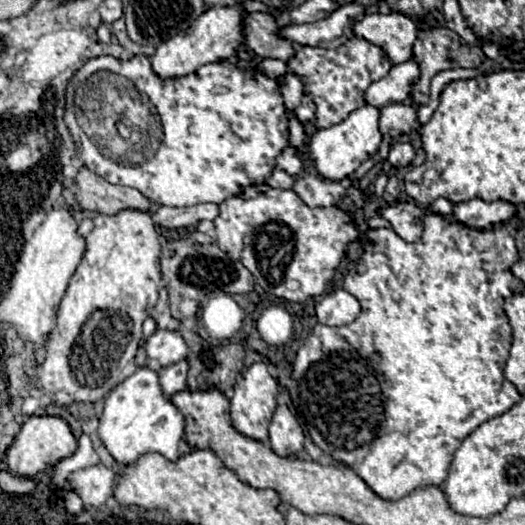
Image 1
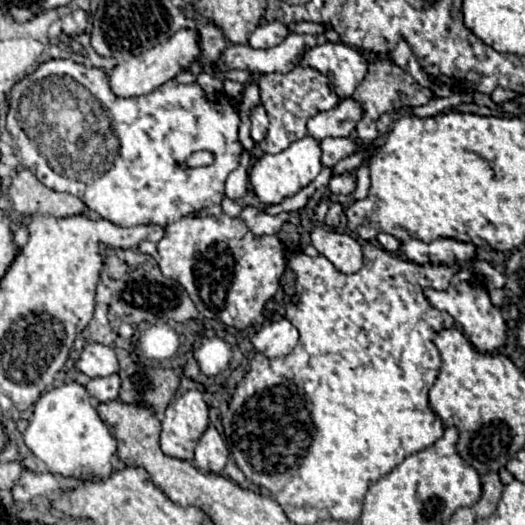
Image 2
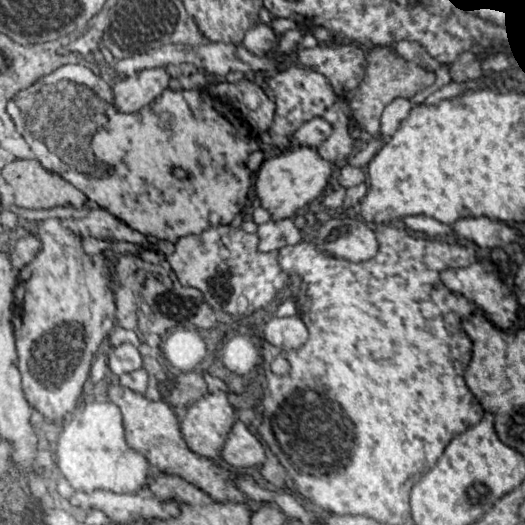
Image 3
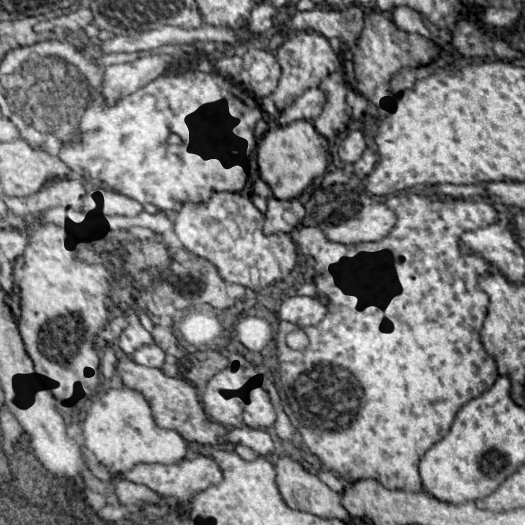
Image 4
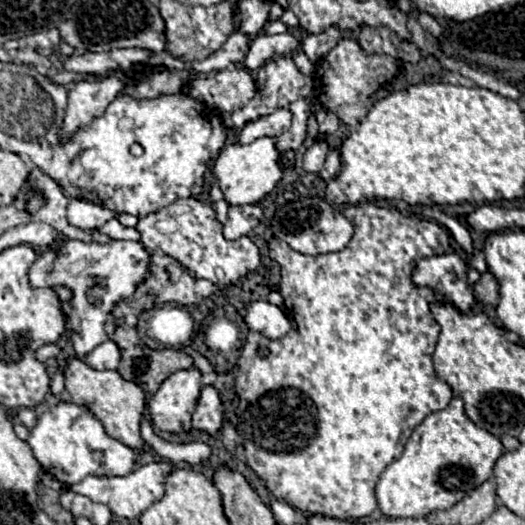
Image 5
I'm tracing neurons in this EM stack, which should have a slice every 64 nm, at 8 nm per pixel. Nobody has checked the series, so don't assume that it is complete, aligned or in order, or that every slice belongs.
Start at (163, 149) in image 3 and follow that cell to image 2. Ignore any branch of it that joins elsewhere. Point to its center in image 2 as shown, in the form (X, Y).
(157, 132)

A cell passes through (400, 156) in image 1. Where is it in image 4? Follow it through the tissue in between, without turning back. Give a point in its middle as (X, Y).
(352, 149)

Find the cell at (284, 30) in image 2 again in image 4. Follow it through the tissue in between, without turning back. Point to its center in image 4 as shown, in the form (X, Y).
(264, 15)

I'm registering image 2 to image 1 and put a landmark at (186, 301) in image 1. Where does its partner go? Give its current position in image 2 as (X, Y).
(121, 323)

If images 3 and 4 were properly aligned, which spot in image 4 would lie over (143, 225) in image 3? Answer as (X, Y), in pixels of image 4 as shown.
(145, 199)

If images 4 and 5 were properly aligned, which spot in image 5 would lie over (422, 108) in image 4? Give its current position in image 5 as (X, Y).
(384, 126)

